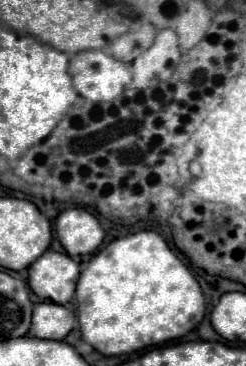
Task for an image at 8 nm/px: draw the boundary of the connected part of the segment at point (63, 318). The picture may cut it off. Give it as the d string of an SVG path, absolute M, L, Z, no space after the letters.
M39 302L33 308L33 322L29 334L33 338L47 340L63 340L75 326L75 312L55 304L55 302Z

